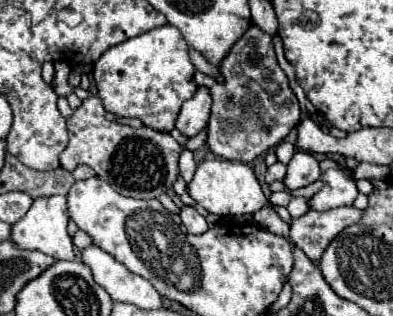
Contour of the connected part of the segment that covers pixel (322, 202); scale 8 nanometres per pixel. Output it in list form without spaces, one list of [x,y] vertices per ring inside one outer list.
[[[327,170],[323,176],[323,188],[309,200],[309,208],[313,210],[331,210],[341,206],[351,206],[357,198],[357,186],[351,176],[343,170]]]

